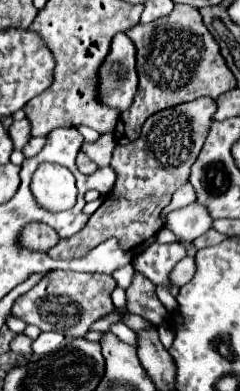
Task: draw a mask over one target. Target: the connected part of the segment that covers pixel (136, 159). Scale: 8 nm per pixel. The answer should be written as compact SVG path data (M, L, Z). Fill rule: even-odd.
M200 97L190 103L180 103L176 107L158 111L146 119L136 141L116 145L110 167L116 171L118 179L110 195L96 209L96 213L90 215L82 231L68 239L60 239L58 245L48 251L48 255L54 259L82 257L92 247L112 237L118 239L124 251L132 251L150 239L156 233L156 217L160 215L160 209L170 203L174 191L180 189L190 177L190 167L204 145L214 109L216 103L210 97Z

